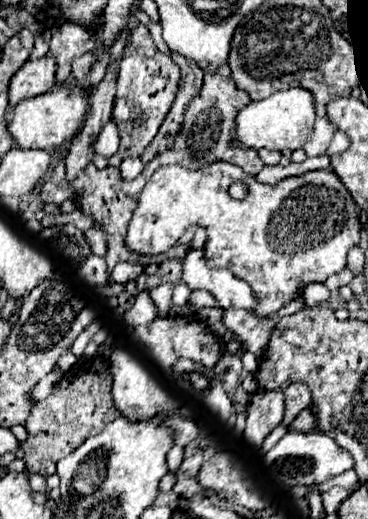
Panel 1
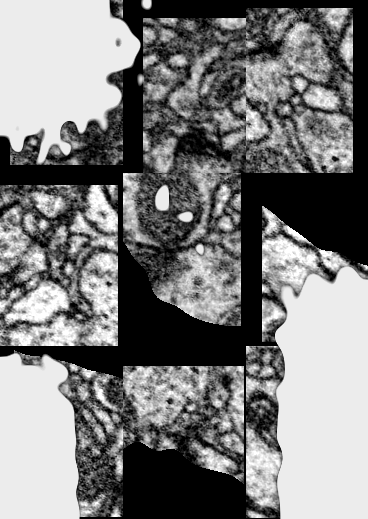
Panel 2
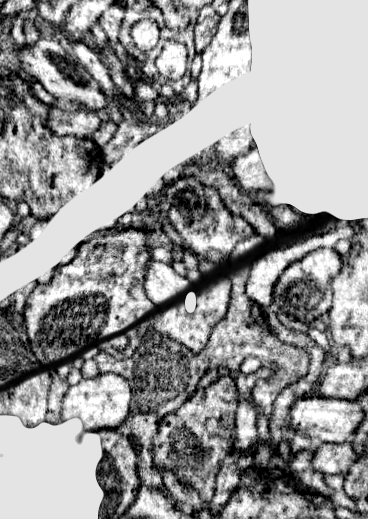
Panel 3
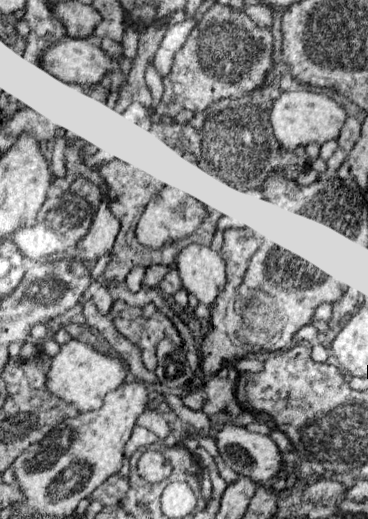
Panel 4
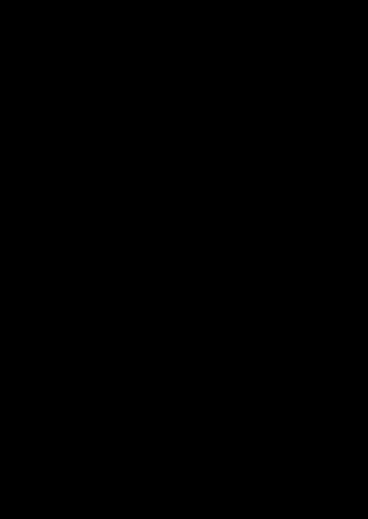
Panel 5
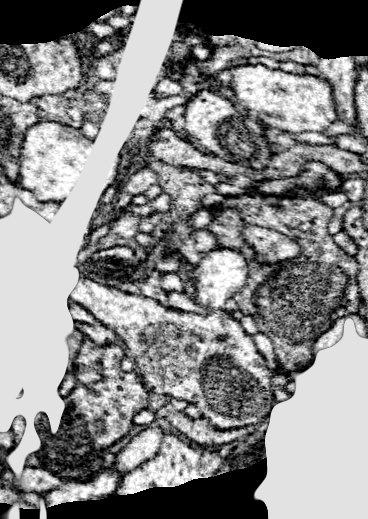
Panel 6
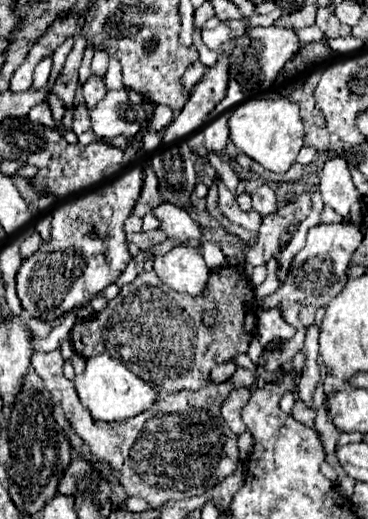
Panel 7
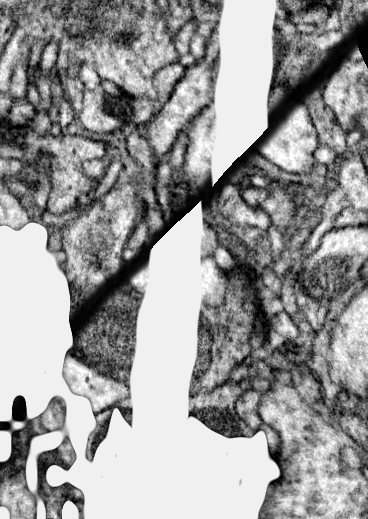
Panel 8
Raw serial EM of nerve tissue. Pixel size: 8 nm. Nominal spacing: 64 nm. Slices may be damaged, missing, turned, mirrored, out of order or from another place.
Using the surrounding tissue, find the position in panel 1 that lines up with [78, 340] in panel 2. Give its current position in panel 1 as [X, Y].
[225, 221]

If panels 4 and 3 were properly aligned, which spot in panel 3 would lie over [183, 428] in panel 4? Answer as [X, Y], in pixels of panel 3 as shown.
[150, 110]

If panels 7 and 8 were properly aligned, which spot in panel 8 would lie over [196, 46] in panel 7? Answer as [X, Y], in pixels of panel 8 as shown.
[173, 46]

